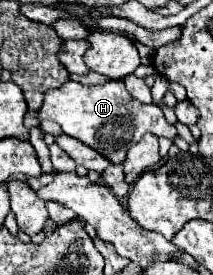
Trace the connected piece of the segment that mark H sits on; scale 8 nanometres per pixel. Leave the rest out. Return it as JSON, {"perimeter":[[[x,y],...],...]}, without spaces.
{"perimeter":[[[67,81],[59,89],[45,91],[37,119],[51,119],[59,123],[63,133],[93,147],[111,163],[121,163],[129,147],[135,145],[145,133],[155,133],[157,137],[167,137],[171,141],[177,137],[175,127],[167,123],[161,107],[143,105],[133,99],[123,81],[109,81],[105,85],[81,85],[77,81]]]}

